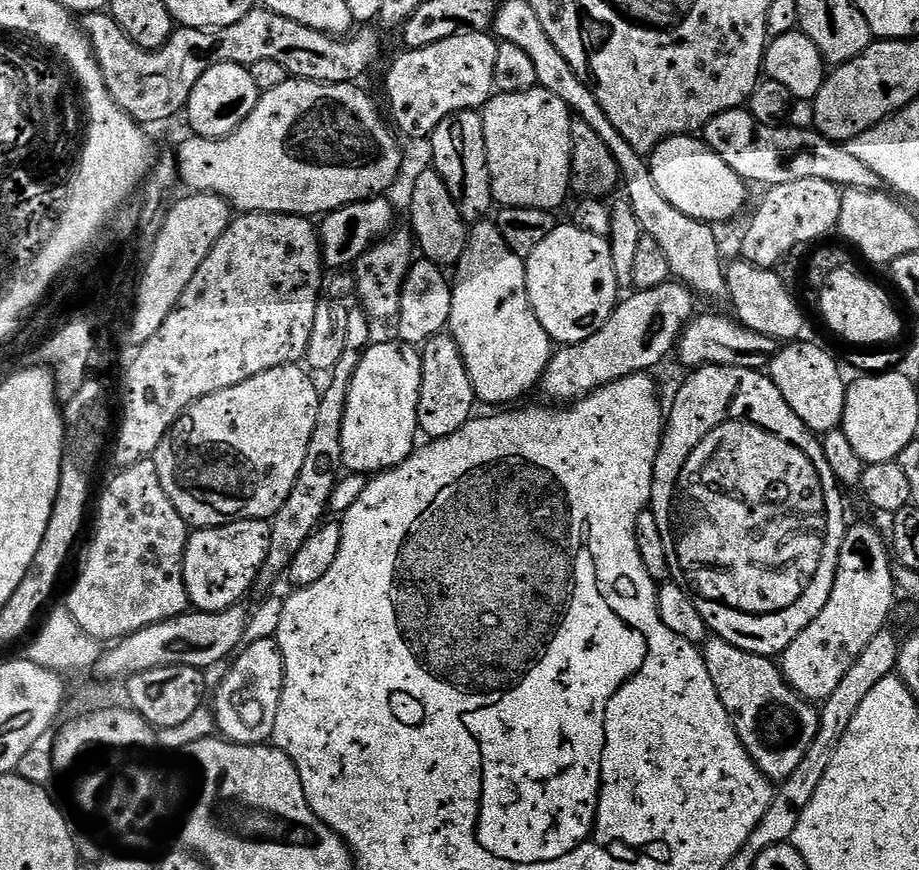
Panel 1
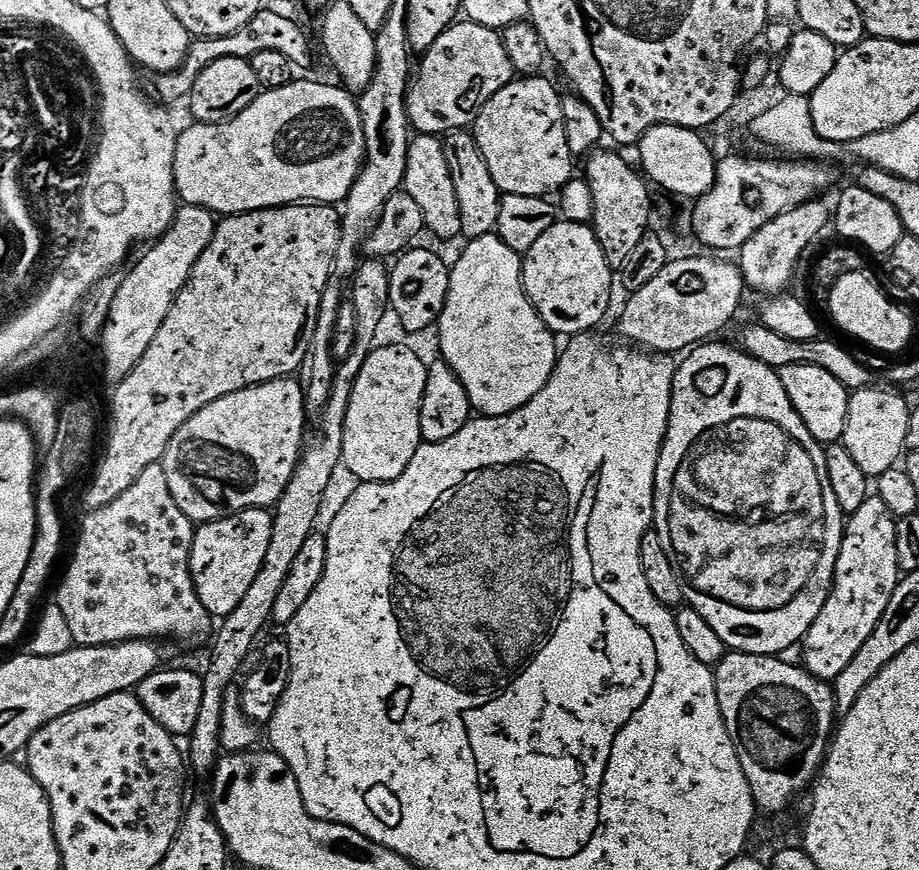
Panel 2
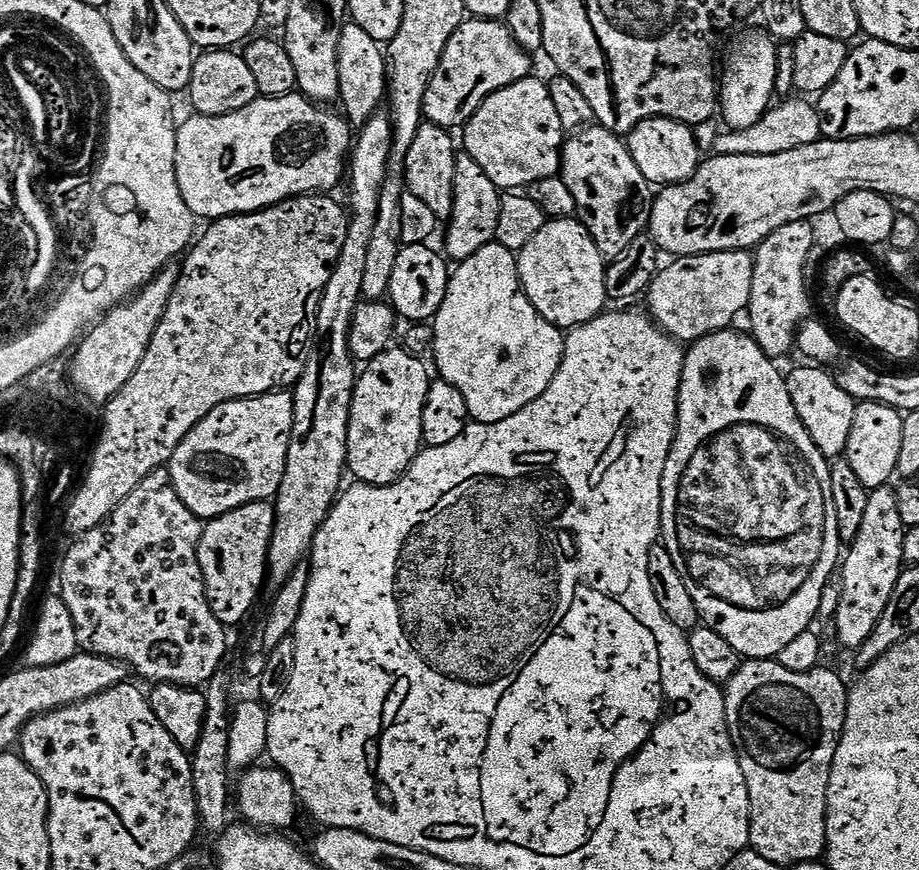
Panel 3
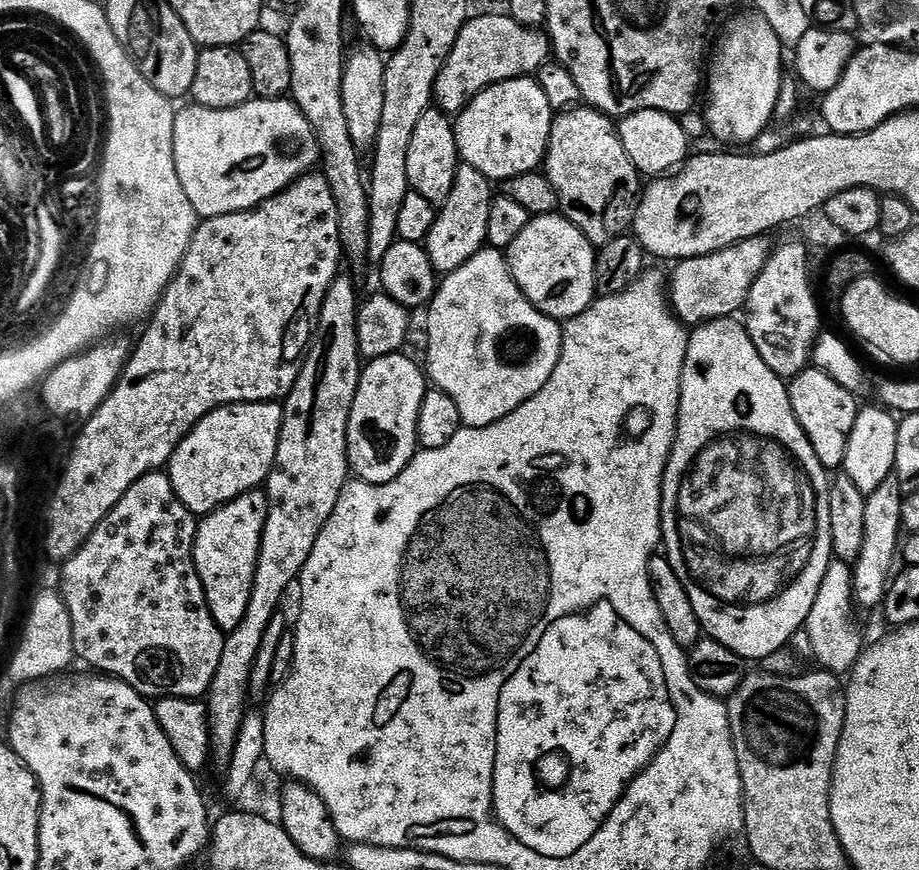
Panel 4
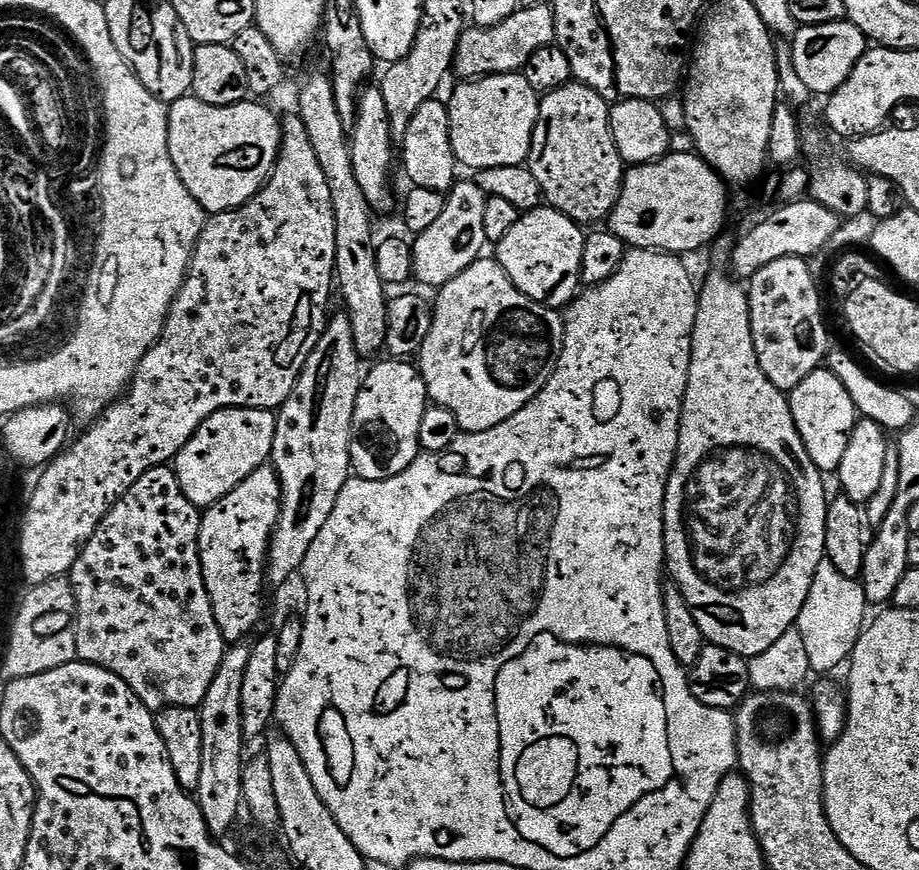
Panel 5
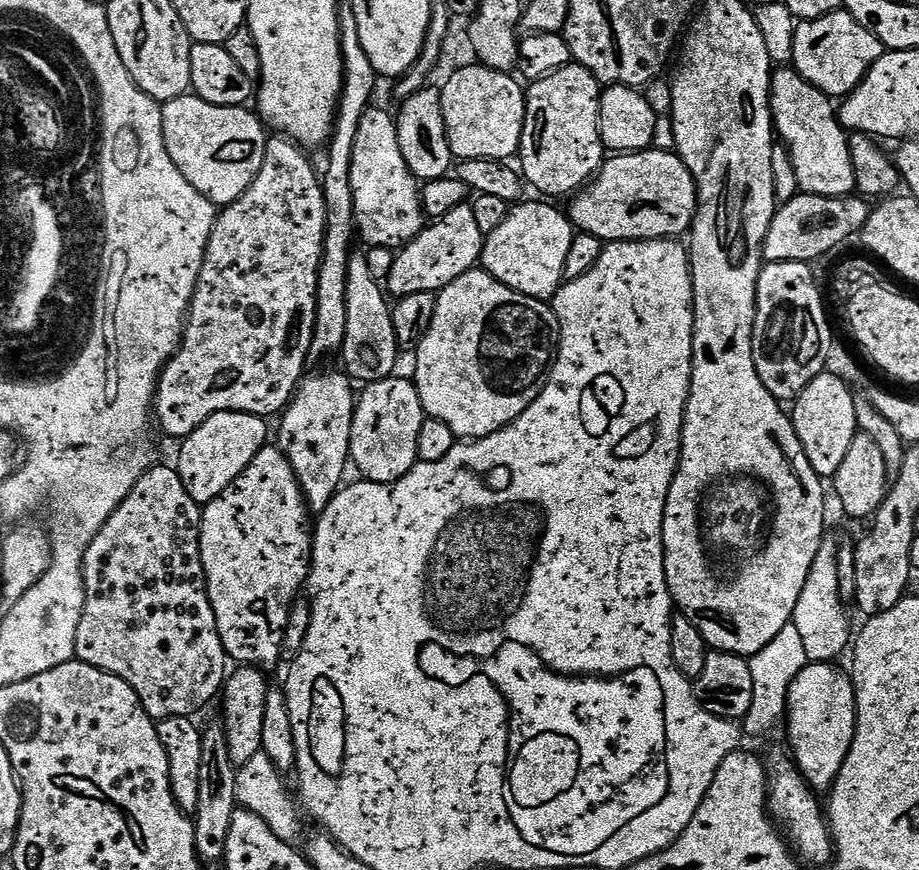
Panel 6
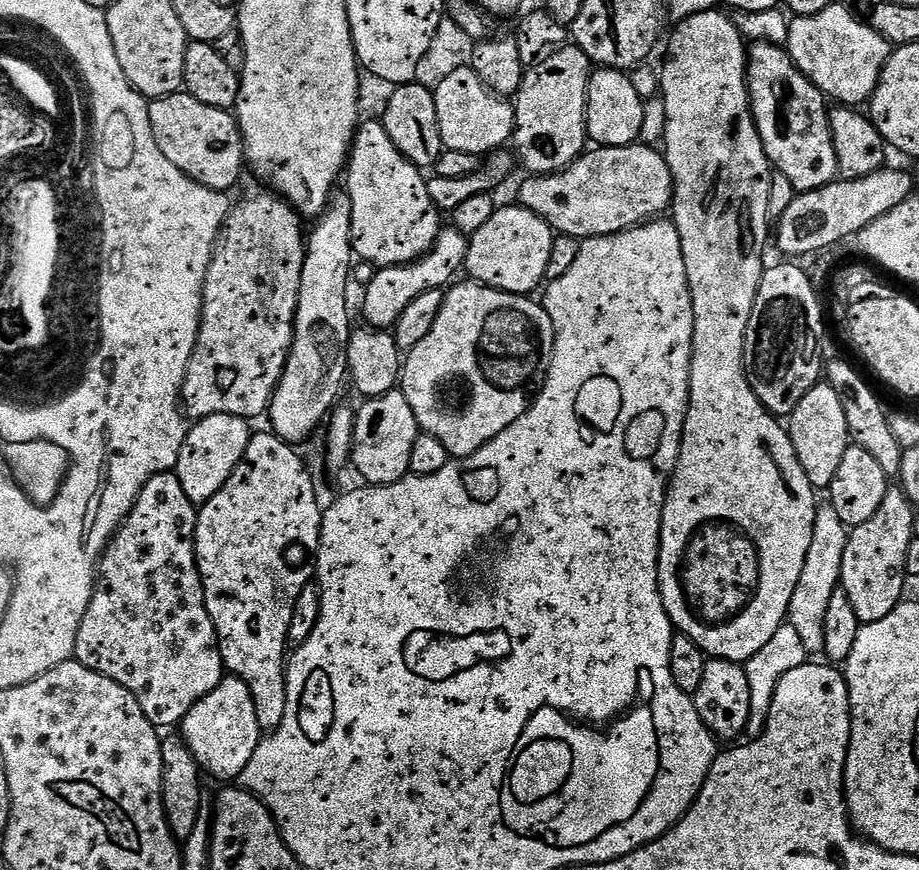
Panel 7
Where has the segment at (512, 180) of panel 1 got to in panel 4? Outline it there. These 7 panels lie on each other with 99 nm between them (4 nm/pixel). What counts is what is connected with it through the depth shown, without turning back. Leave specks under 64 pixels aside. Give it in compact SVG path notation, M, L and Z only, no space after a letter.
M519 76L517 80L503 80L482 89L455 117L456 148L461 161L474 166L474 170L481 172L485 178L493 182L507 182L541 167L548 150L553 119L554 110L535 79Z

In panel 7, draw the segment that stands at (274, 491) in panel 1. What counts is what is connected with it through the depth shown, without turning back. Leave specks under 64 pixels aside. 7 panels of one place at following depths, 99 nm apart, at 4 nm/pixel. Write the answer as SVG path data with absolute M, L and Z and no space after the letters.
M214 414L197 419L188 429L186 442L182 442L182 454L178 454L178 462L174 469L178 482L182 482L182 490L186 490L186 498L197 506L204 504L234 474L238 462L246 454L246 446L254 435L253 425L241 416L230 414Z

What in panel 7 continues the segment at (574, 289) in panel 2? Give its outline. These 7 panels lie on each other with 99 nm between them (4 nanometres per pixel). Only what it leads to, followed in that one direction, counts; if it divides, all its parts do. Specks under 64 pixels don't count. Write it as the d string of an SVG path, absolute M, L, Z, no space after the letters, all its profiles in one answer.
M500 206L490 222L486 222L470 237L464 268L477 284L485 284L487 288L515 296L528 296L545 283L553 239L552 227L538 214L519 206Z

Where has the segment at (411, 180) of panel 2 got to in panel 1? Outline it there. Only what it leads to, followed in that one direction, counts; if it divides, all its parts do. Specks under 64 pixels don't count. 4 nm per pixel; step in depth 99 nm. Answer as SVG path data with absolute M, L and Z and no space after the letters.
M435 170L427 171L417 178L416 185L412 188L412 205L408 208L409 214L412 215L410 230L423 259L439 266L455 266L459 264L468 245L470 224L462 218L446 182Z

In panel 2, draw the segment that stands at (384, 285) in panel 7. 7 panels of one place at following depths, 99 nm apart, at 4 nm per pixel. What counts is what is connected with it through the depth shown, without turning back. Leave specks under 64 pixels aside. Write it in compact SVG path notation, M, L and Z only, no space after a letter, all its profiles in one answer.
M468 130L449 132L443 137L446 162L454 178L454 190L458 194L458 210L462 214L462 233L468 240L477 240L495 233L502 193L490 178L490 166L478 146L475 135Z

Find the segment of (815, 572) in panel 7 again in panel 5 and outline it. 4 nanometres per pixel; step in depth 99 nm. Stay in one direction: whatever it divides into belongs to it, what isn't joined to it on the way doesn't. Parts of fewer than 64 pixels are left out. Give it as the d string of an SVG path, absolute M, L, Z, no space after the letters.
M825 558L814 574L806 606L802 606L794 625L794 628L801 632L806 644L809 666L813 673L832 674L828 672L834 671L840 663L843 665L851 657L860 633L866 627L864 608L866 609L866 601L863 583L838 574L834 562Z

